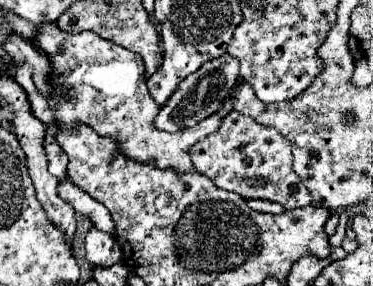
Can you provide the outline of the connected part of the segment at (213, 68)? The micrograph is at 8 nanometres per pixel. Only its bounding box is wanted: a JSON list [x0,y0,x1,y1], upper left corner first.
[156,52,238,130]

